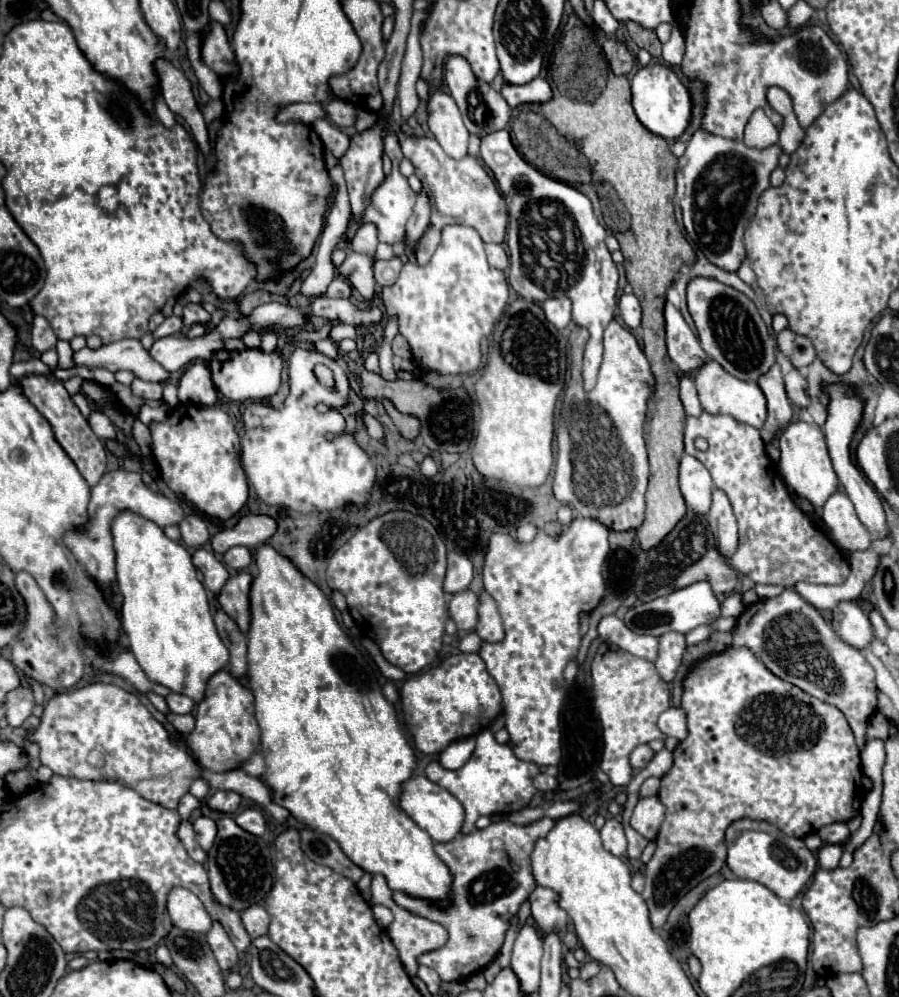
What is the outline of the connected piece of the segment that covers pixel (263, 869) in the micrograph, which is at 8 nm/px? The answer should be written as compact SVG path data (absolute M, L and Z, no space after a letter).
M228 815L222 817L218 821L216 841L208 851L208 877L210 877L212 897L220 905L240 913L254 903L262 903L262 899L272 887L274 881L272 873L274 873L274 865L272 865L272 855L268 845L262 839L240 829L232 817Z

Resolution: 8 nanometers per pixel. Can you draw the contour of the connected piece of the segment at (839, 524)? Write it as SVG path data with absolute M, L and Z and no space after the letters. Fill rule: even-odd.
M842 491L834 493L822 507L822 521L830 531L832 541L844 551L864 551L870 547L872 539L860 519L856 517L854 505Z

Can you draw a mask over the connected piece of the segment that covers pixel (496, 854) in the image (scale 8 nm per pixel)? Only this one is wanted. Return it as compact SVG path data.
M550 817L530 825L514 825L512 821L504 819L488 825L486 829L476 829L470 835L458 835L454 841L436 843L434 849L438 857L450 867L454 875L452 905L448 909L440 909L430 901L414 899L400 891L394 891L392 895L394 903L402 909L436 921L448 931L446 945L438 951L422 955L420 965L438 971L442 981L464 981L496 959L510 919L518 913L522 901L536 887L530 867L530 853L536 845L536 839L544 837L552 825L554 819Z

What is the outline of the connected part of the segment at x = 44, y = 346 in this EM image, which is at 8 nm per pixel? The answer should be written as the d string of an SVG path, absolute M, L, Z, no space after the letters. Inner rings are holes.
M34 317L34 323L32 323L34 349L38 349L40 353L48 351L56 345L56 341L58 341L58 337L56 337L56 333L52 333L52 327L48 325L48 321L44 317Z

